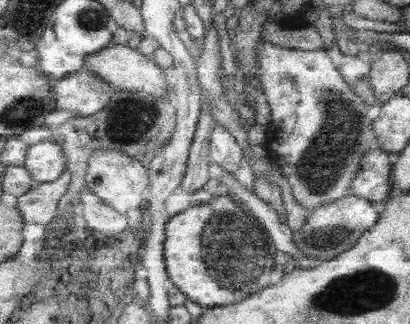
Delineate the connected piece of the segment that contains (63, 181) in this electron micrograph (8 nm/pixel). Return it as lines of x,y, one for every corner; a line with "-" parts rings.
67,170
61,178
51,183
33,183
27,195
17,198
16,207
25,216
26,223
41,223
49,225
59,215
59,203
69,191
71,185
71,170

